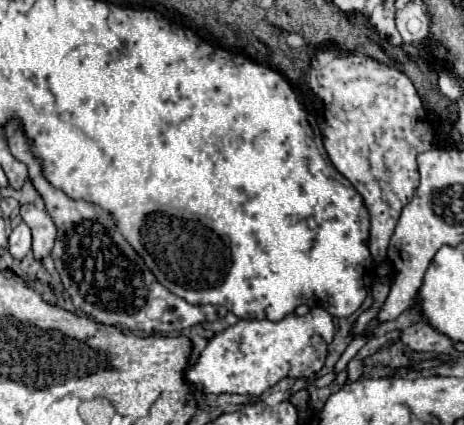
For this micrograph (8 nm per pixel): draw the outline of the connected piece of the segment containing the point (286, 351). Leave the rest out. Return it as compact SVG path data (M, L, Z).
M319 307L311 309L303 317L291 313L277 323L267 319L237 321L223 333L209 339L195 365L189 365L183 371L183 381L193 397L221 393L261 395L285 377L315 377L325 363L333 335L333 317Z

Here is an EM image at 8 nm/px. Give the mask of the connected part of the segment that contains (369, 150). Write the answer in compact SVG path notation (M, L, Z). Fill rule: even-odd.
M363 53L329 61L315 71L315 77L321 107L319 127L327 155L365 199L371 215L369 251L375 261L383 261L401 209L411 201L419 185L415 157L427 151L433 141L427 109L401 69Z

